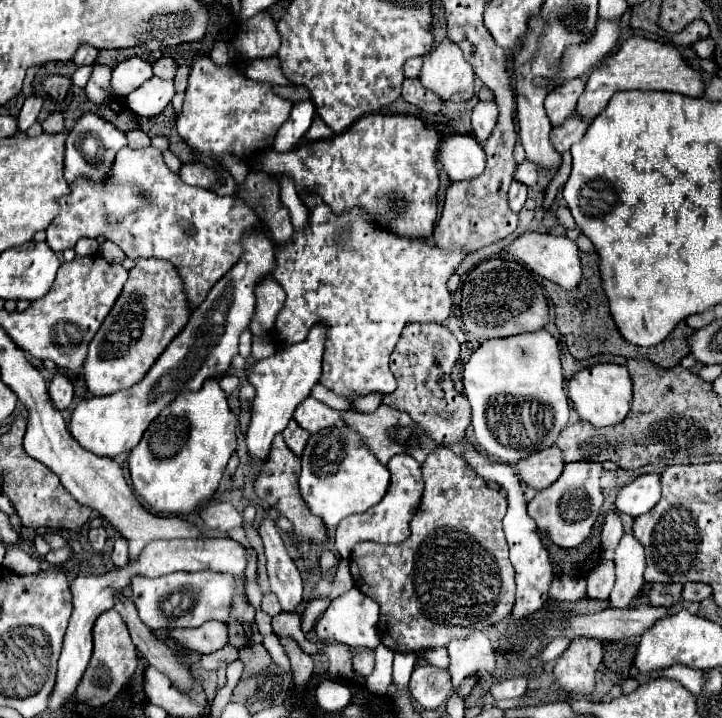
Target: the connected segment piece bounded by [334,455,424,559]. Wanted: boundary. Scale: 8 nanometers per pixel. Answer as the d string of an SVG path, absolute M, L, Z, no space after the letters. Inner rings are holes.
M394 455L388 461L388 471L390 471L390 485L386 495L382 497L382 501L378 505L374 505L374 509L368 509L366 513L360 515L350 515L346 519L340 521L340 525L336 527L334 533L334 547L336 553L344 559L350 557L350 551L356 543L360 541L376 541L376 543L400 543L410 535L408 523L414 515L414 511L420 505L420 497L422 497L422 489L424 489L424 481L422 481L422 473L420 473L420 463L410 457L410 455Z

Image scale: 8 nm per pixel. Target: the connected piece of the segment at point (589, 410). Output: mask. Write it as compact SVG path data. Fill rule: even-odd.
M596 363L586 367L568 381L568 397L582 421L592 423L594 427L616 425L628 415L632 403L632 381L628 369L616 363Z

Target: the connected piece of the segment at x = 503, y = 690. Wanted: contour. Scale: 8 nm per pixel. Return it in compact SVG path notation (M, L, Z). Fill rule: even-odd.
M522 675L516 679L504 679L490 685L490 693L494 699L518 699L526 693L526 685L528 685L528 677Z

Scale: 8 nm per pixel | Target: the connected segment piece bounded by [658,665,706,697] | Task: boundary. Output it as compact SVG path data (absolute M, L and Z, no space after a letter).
M672 665L668 669L658 671L658 677L664 679L672 679L678 681L684 689L688 689L694 697L698 697L706 685L706 671L698 671L698 669L690 669L686 665Z

